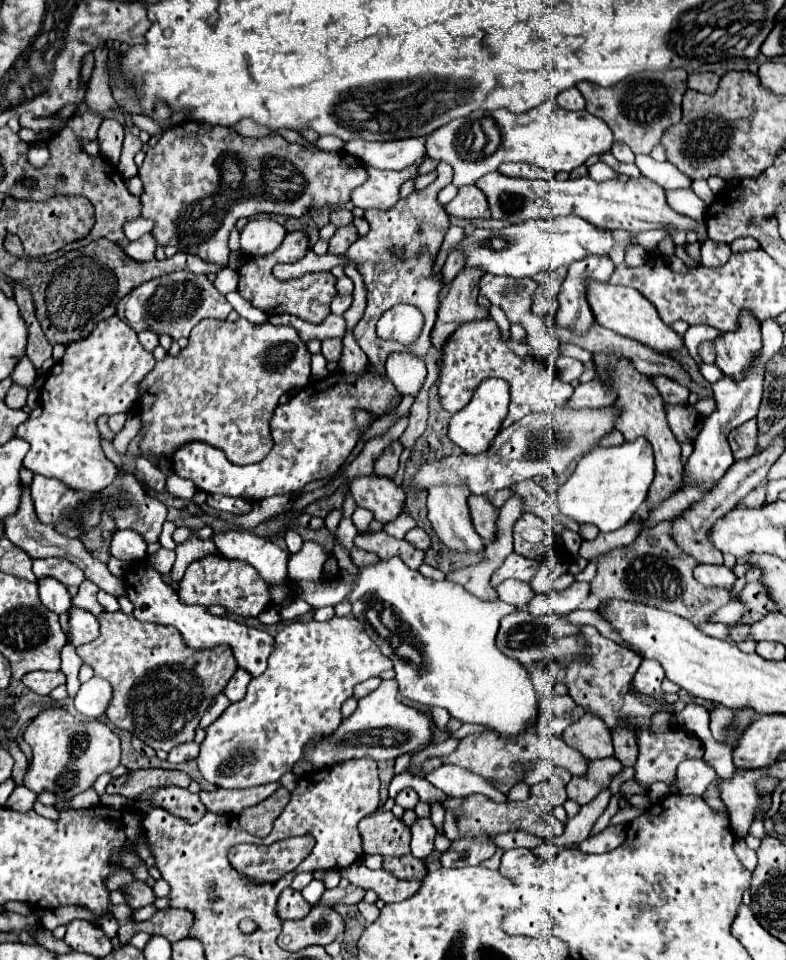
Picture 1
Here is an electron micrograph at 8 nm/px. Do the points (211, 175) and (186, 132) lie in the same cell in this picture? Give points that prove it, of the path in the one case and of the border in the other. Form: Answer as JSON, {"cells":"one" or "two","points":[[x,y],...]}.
{"cells":"one","points":[[207,169],[209,144]]}

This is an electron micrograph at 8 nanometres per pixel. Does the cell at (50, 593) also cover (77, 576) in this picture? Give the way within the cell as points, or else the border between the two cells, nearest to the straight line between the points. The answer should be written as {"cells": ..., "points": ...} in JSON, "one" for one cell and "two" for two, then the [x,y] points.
{"cells":"two","points":[[37,581],[45,577],[50,577],[56,579],[57,581],[60,581],[61,583],[63,583],[63,585],[66,585],[68,587]]}

